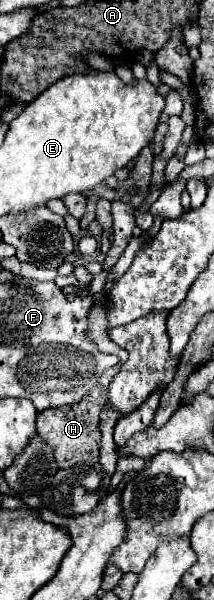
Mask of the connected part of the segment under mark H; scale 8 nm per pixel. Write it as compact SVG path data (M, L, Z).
M119 365L109 367L99 383L75 405L65 405L59 409L47 409L37 415L37 433L41 439L53 449L55 461L59 469L69 469L77 463L95 463L99 457L99 443L101 443L101 431L99 431L99 413L103 409L103 401L107 395L107 387L111 379L119 373Z

